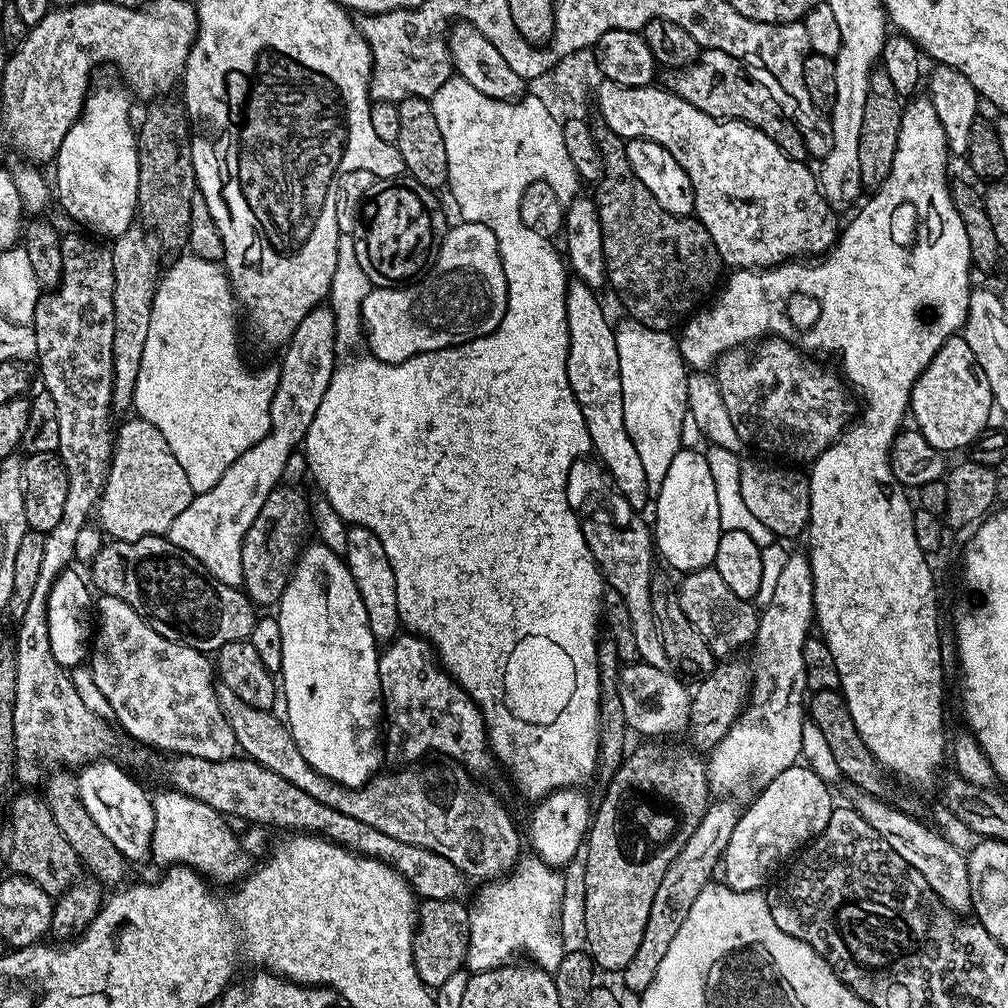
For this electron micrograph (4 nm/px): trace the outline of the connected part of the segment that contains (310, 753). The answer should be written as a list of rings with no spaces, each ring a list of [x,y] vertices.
[[[312,543],[296,557],[286,590],[282,590],[274,608],[278,631],[282,633],[282,666],[278,680],[282,685],[283,715],[302,758],[306,758],[320,776],[344,788],[361,788],[382,768],[378,641],[370,630],[366,606],[362,606],[362,594],[358,594],[358,586],[354,586],[354,578],[344,557],[334,554],[334,550],[325,544]]]

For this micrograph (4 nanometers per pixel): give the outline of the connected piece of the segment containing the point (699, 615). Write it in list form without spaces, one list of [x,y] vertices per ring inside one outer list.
[[[715,566],[689,572],[681,580],[684,581],[679,581],[678,591],[682,610],[686,610],[686,618],[690,618],[690,622],[694,622],[694,626],[698,626],[700,633],[708,639],[708,645],[717,658],[731,657],[739,653],[736,652],[739,648],[747,644],[749,647],[755,641],[760,621],[757,605],[751,600],[738,598],[738,594],[726,586],[722,574],[718,574]]]

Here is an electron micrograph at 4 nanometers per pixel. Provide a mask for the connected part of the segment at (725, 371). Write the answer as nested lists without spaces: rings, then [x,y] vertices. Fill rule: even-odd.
[[[764,338],[752,350],[752,356],[747,356],[744,350],[725,352],[714,365],[722,402],[726,402],[726,411],[730,414],[730,422],[734,422],[734,430],[738,430],[738,438],[747,447],[749,444],[760,452],[781,456],[784,462],[797,465],[814,462],[831,444],[835,444],[857,415],[858,404],[849,385],[837,373],[836,377],[830,369],[815,364],[811,355],[801,352],[788,340]]]

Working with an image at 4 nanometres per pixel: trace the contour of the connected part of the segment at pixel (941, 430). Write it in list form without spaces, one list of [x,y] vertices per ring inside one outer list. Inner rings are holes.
[[[963,335],[951,336],[945,344],[930,358],[926,370],[914,382],[912,402],[910,405],[911,419],[916,419],[915,431],[926,438],[926,442],[934,445],[941,443],[940,436],[947,432],[960,432],[964,424],[987,425],[994,413],[990,382],[986,382],[986,373],[978,366],[978,358],[974,358],[974,350],[966,346]]]

